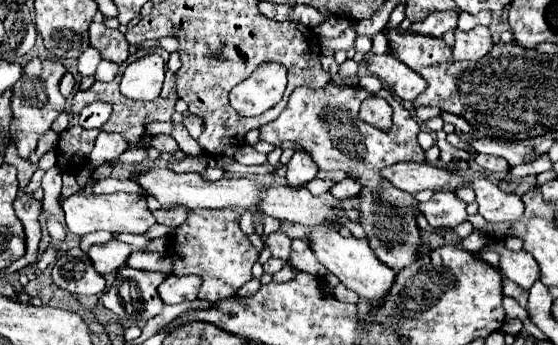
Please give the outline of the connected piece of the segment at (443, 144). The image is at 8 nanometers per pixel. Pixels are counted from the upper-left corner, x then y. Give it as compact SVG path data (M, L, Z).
M441 130L436 132L436 145L440 149L440 160L444 163L452 162L455 159L461 158L461 160L468 161L470 155L463 151L456 149L446 140L446 133Z

